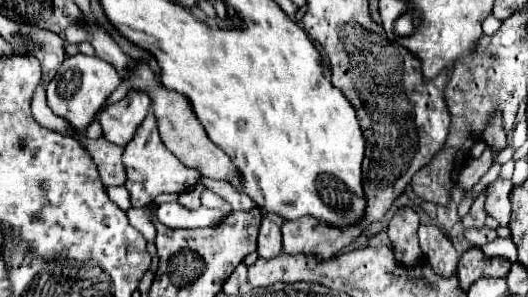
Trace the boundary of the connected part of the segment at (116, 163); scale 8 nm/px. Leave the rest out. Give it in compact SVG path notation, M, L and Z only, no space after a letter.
M80 134L80 144L86 148L86 152L92 156L94 164L98 166L102 184L108 186L124 186L126 170L122 166L122 150L120 146L108 142L106 138L90 140L84 134Z

